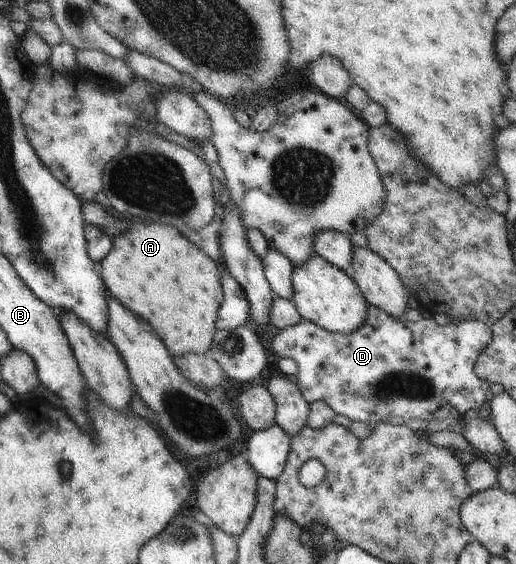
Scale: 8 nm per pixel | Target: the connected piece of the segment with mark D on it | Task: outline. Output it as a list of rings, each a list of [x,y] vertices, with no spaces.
[[[368,304],[367,319],[348,334],[327,331],[302,318],[295,327],[277,331],[269,339],[268,347],[279,358],[293,358],[297,362],[297,385],[309,403],[326,401],[337,414],[362,423],[375,423],[378,420],[402,423],[412,418],[432,422],[456,419],[463,417],[468,410],[487,407],[490,383],[474,374],[474,365],[492,337],[491,325],[482,321],[470,320],[456,326],[454,323],[441,326],[435,323],[431,314],[428,318],[406,323]]]

